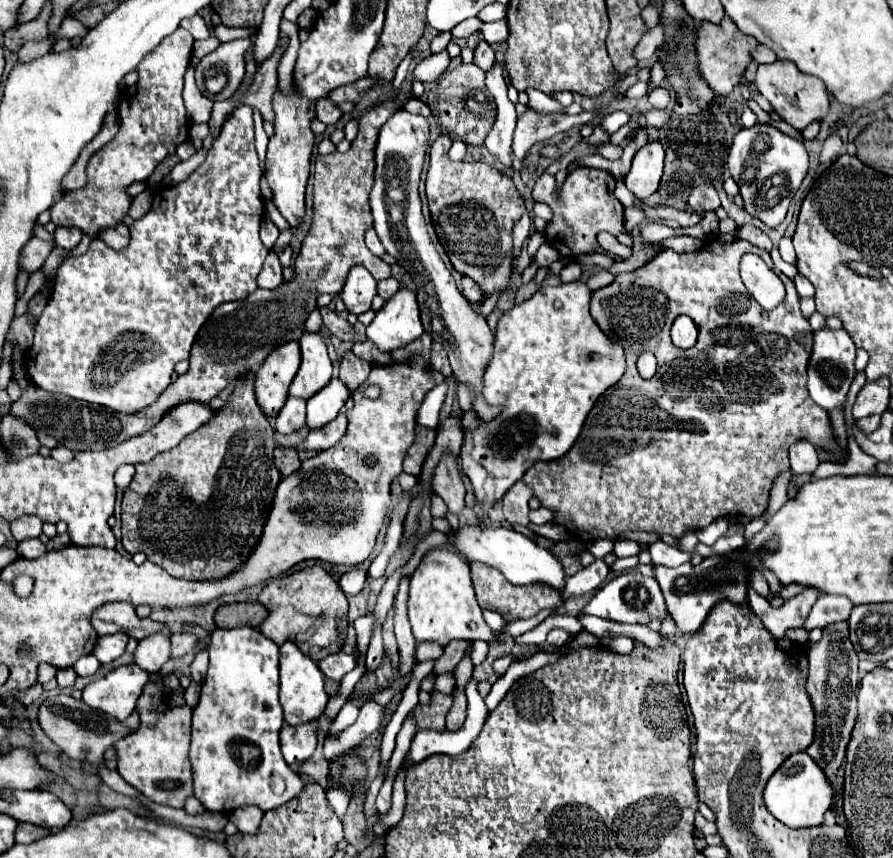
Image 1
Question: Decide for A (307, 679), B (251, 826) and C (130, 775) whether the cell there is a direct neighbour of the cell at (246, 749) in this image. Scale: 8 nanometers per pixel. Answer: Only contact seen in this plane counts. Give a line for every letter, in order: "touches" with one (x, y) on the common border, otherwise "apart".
A: touches (279, 686)
B: touches (245, 806)
C: touches (188, 752)

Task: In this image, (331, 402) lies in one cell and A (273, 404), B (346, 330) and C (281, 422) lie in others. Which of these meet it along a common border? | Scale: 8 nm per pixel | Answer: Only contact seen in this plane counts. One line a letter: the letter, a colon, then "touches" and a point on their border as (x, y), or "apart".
A: apart
B: apart
C: touches (306, 411)

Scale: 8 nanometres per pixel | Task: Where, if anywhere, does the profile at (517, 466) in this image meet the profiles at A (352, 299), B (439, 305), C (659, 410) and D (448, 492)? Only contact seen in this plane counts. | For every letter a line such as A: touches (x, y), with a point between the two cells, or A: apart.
A: apart
B: touches (481, 390)
C: touches (600, 395)
D: touches (459, 466)

